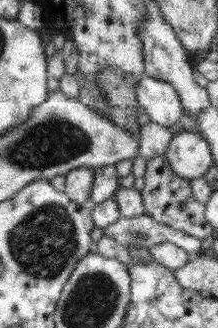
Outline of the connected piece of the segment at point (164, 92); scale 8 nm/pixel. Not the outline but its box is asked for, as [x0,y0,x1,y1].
[136,74,182,127]

